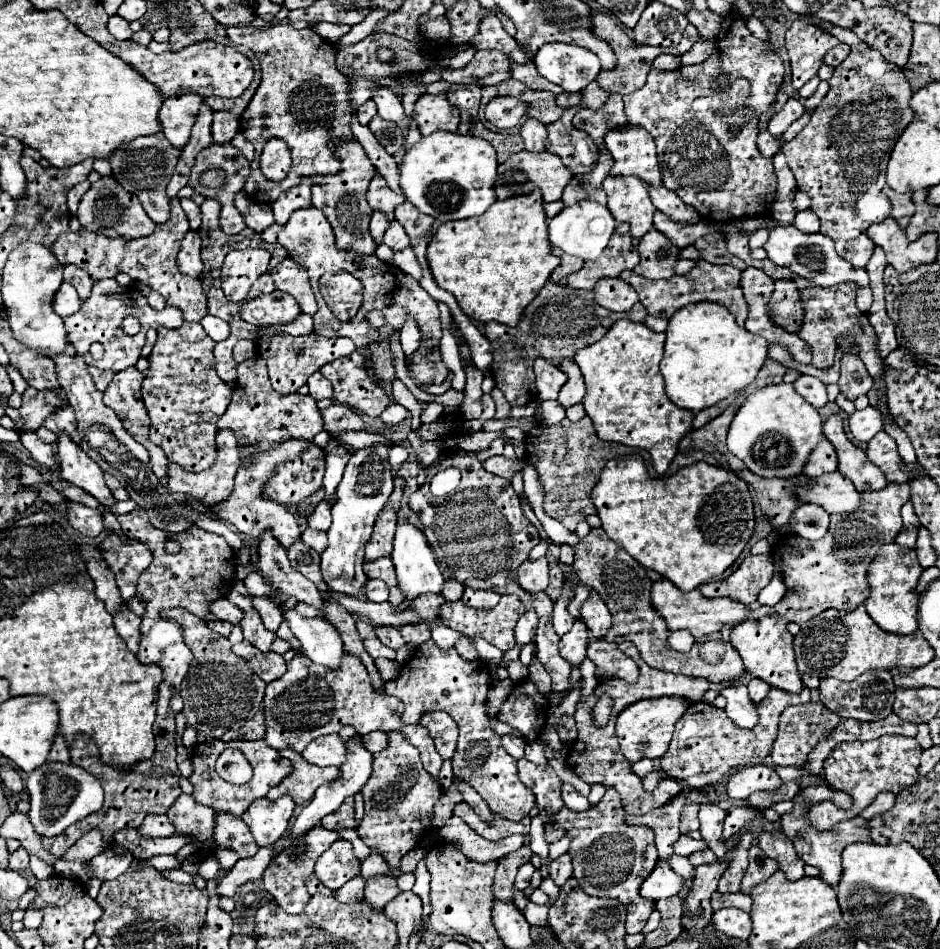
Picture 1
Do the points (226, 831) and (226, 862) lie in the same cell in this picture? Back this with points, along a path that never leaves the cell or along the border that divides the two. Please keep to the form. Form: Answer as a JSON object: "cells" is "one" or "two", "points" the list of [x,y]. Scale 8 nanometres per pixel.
{"cells":"two","points":[[215,847],[222,846],[223,848],[234,850],[235,852],[237,852],[237,854],[239,854],[240,859]]}

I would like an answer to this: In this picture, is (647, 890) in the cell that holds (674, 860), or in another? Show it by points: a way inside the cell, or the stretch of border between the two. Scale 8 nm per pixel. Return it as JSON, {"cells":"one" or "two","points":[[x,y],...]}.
{"cells":"two","points":[[666,860],[669,866],[678,875],[681,875],[681,878],[684,878],[683,889],[679,890],[678,894]]}

